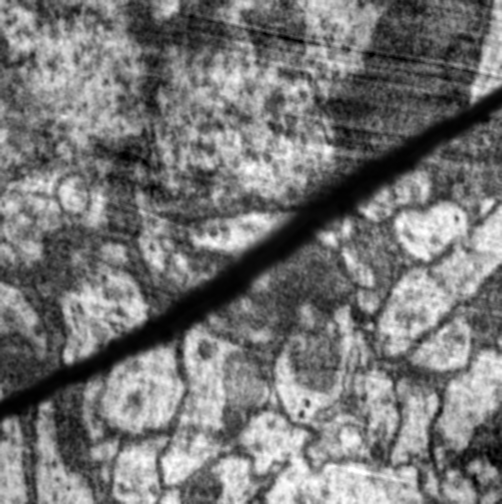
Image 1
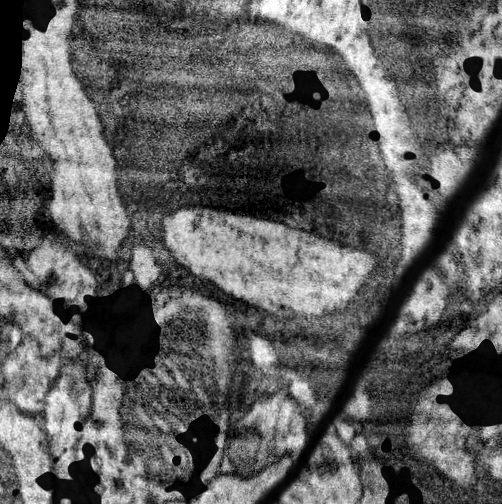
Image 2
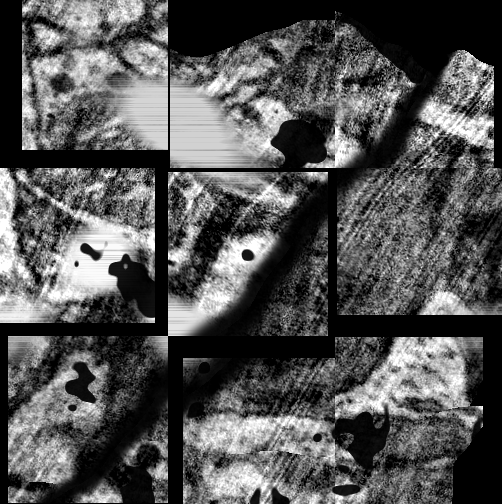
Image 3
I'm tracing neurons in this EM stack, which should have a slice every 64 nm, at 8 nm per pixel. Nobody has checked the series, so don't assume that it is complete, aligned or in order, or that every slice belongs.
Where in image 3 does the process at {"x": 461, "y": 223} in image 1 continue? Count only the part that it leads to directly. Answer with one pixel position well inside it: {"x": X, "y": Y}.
{"x": 256, "y": 131}

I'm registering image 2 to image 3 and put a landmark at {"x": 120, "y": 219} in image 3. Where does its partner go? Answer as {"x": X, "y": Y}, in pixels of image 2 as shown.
{"x": 222, "y": 358}

